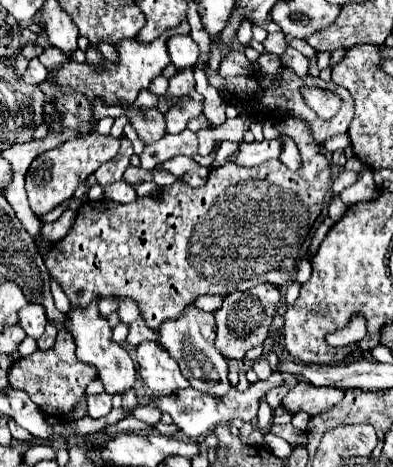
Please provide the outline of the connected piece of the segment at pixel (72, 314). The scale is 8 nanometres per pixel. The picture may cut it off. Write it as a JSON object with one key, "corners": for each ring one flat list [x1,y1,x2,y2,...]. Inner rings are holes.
{"corners":[[92,298,86,308,72,306,72,310,66,314,64,328,76,340,76,356,78,356,78,360,82,360,86,364,94,364,100,370,98,378,104,382,108,394,124,394,134,386,134,382,136,382,134,362,128,356,128,352,120,344,116,344,112,340,112,328,108,326,108,320,98,310,98,298]]}

